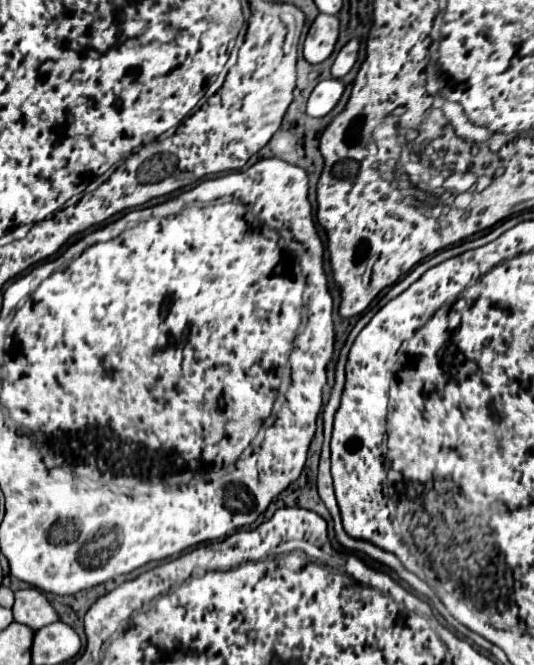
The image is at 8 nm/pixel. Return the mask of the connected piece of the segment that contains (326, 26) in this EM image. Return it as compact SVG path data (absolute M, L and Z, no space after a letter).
M319 13L309 27L309 33L303 43L303 55L309 63L325 61L339 37L339 19L335 15Z

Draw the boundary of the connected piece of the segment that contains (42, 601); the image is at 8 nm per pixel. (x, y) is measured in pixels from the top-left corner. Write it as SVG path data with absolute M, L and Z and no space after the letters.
M33 587L15 591L13 617L17 623L23 623L31 627L33 631L59 621L59 615L53 609L53 605L47 601L47 597L39 589L33 589Z

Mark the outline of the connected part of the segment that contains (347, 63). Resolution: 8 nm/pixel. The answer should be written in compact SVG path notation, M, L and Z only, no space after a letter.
M355 39L355 41L349 41L339 53L337 53L337 57L335 57L335 63L333 63L333 67L331 67L331 75L333 77L343 77L343 75L347 75L349 71L351 71L351 67L355 65L355 61L357 61L357 53L359 53L359 41Z

